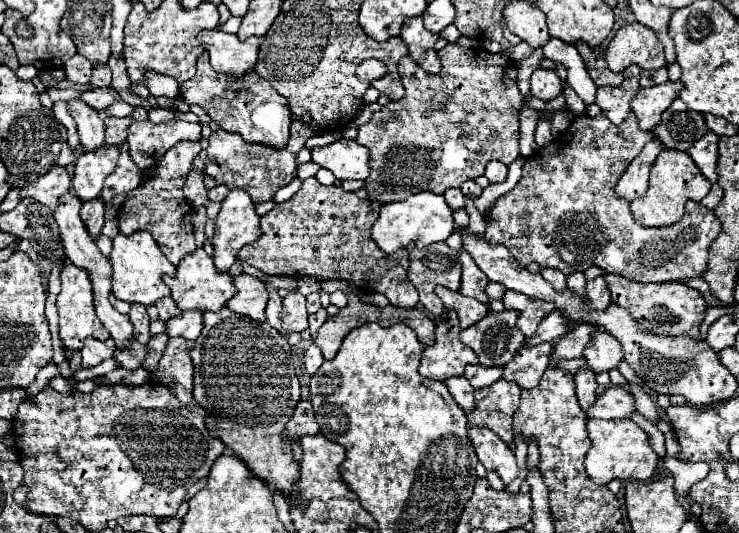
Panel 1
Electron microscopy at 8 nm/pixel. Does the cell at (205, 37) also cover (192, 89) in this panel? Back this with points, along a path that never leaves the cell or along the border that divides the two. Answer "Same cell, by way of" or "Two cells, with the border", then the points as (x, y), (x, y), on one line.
Two cells, with the border (206, 51), (210, 56), (210, 63), (215, 72), (226, 73), (239, 77), (240, 75), (244, 75), (244, 73), (247, 73), (249, 70), (254, 69)

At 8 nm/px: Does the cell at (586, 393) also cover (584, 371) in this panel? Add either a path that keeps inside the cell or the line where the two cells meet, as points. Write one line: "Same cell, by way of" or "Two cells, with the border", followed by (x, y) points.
Same cell, by way of (581, 382)

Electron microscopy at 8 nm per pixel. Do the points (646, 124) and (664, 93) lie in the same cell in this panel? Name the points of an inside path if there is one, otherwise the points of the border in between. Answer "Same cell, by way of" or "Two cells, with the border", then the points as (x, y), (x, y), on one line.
Same cell, by way of (650, 107)

